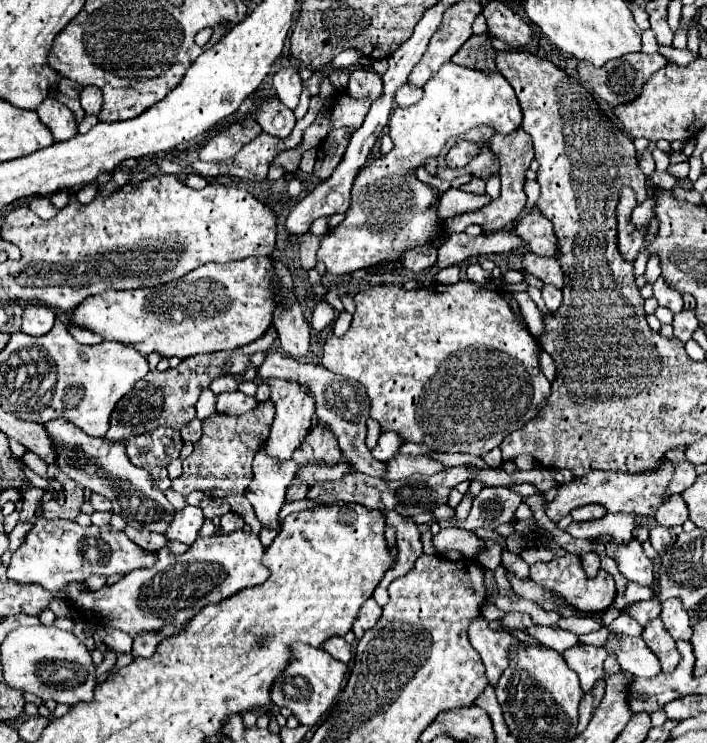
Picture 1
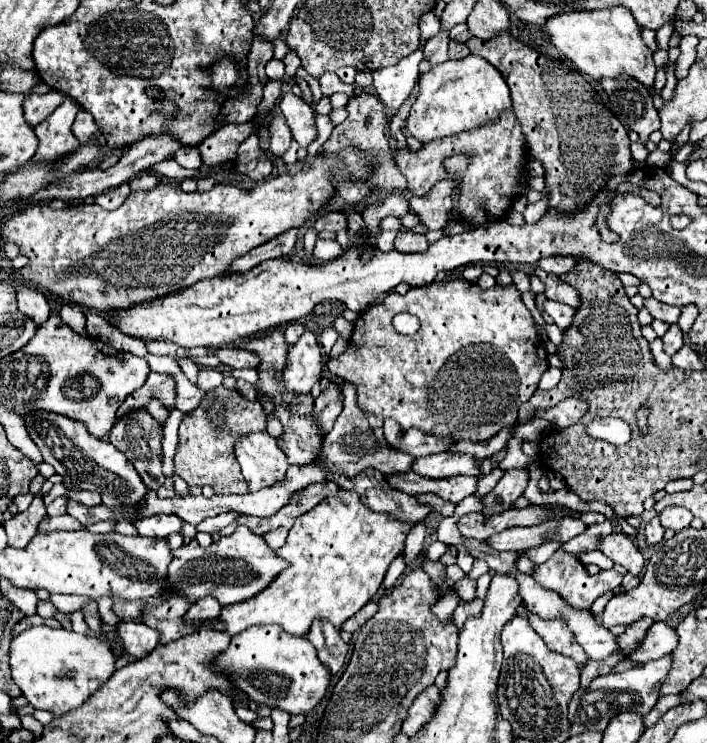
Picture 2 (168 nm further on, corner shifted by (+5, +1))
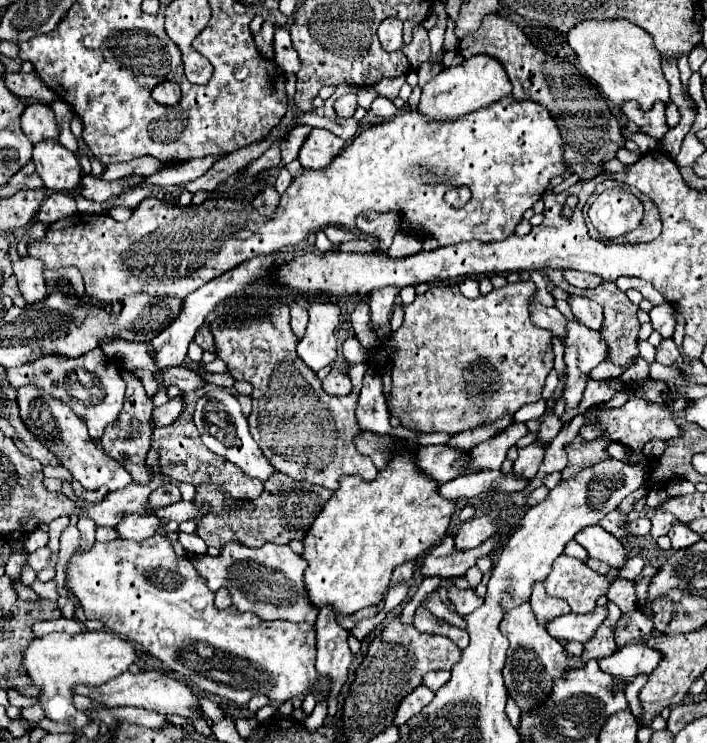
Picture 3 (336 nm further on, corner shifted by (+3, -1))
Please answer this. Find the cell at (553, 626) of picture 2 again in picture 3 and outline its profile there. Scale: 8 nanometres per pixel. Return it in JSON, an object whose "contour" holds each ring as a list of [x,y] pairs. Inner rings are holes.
{"contour":[[[534,584],[534,592],[530,596],[530,606],[532,606],[532,612],[538,620],[538,624],[546,626],[546,622],[554,620],[554,616],[562,616],[562,614],[568,614],[570,612],[570,606],[566,604],[566,600],[562,598],[552,598],[544,592],[544,584]]]}

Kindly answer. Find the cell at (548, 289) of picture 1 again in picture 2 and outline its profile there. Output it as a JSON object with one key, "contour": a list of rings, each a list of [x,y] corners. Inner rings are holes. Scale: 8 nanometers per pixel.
{"contour":[[[552,300],[544,302],[544,312],[554,320],[554,324],[562,332],[566,332],[572,326],[574,314],[576,314],[576,310],[572,310],[570,306],[564,306],[564,304],[558,304],[558,302],[552,302]]]}

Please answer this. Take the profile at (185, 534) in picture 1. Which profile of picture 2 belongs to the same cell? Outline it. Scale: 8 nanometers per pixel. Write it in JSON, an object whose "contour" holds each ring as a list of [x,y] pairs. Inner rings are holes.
{"contour":[[[158,514],[158,516],[152,516],[152,518],[142,518],[138,522],[134,522],[136,526],[136,532],[140,536],[170,536],[172,532],[180,532],[184,522],[180,522],[180,518],[176,518],[174,514],[166,516],[166,514]]]}

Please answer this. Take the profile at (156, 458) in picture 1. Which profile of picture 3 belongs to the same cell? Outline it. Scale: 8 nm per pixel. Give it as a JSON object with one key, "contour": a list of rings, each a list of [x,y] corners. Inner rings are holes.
{"contour":[[[124,372],[124,380],[126,380],[126,386],[128,386],[126,388],[126,404],[124,404],[122,412],[118,414],[118,420],[114,424],[106,426],[106,432],[100,438],[100,442],[102,442],[104,452],[108,456],[112,456],[114,460],[118,460],[132,474],[136,484],[148,484],[150,482],[150,472],[148,472],[148,466],[146,466],[146,452],[152,446],[152,430],[154,430],[152,410],[154,410],[154,404],[146,396],[144,386],[134,378],[134,374]]]}

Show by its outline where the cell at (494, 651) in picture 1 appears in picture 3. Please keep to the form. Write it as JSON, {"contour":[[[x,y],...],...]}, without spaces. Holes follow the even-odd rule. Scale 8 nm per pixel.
{"contour":[[[456,586],[448,590],[448,598],[450,598],[450,602],[454,602],[460,616],[466,616],[466,614],[474,612],[484,602],[480,596],[476,596],[474,590],[460,590]]]}

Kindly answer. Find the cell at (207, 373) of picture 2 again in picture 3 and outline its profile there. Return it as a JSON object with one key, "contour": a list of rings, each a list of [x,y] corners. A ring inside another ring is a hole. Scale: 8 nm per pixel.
{"contour":[[[178,366],[178,368],[168,368],[164,372],[164,384],[170,386],[178,386],[182,392],[192,392],[198,390],[202,386],[206,386],[206,380],[202,378],[202,374],[198,370],[186,368],[186,366]]]}

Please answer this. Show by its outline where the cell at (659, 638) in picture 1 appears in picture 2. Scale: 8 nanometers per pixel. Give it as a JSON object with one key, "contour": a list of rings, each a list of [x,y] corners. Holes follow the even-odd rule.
{"contour":[[[640,618],[638,622],[634,622],[632,626],[626,626],[626,632],[620,634],[616,640],[618,640],[618,648],[622,652],[628,652],[632,650],[632,646],[636,646],[636,642],[646,634],[646,630],[654,624],[652,618]]]}

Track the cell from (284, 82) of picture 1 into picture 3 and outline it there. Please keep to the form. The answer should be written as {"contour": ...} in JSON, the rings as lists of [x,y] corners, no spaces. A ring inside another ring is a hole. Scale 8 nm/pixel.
{"contour":[[[312,128],[310,134],[306,136],[306,144],[300,148],[300,164],[302,168],[324,168],[328,166],[334,156],[342,150],[344,140],[334,136],[330,130],[322,128]]]}

